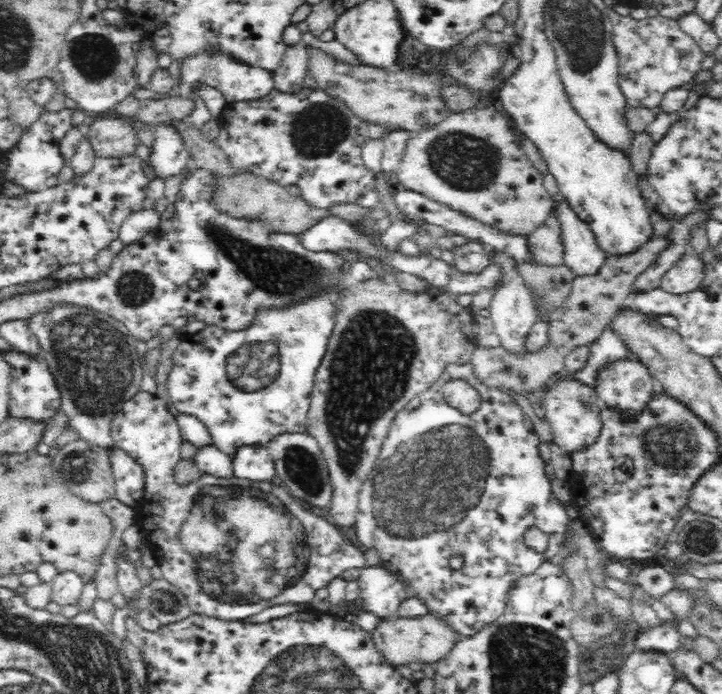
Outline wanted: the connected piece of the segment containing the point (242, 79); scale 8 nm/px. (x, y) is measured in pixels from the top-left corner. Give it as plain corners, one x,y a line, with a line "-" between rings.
206,44
193,53
177,58
180,64
179,83
187,90
194,82
217,90
227,103
256,100
266,96
273,89
271,73
259,66
248,64
218,44

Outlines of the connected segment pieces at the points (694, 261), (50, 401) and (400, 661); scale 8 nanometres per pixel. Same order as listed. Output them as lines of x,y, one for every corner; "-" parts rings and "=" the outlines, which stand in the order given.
694,252
677,260
664,274
659,287
670,294
681,295
696,290
705,278
705,264
=
17,352
6,353
6,358
13,366
14,371
14,378
9,387
10,416
32,418
33,420
48,420
48,418
56,416
60,410
61,395
43,358
34,361
22,354
17,354
=
429,612
426,613
424,616
421,617
388,617
388,618
381,618
378,620
378,624
370,630
370,641
373,644
374,650
384,659
386,664
390,666
404,666
404,664
414,664
414,662
418,662
418,664
425,665
426,663
435,663
437,664
442,657
446,656
446,653
453,647
453,644
458,641
460,638
459,636
455,636
454,633
450,632
449,627
447,627
444,623
440,622
437,619
437,616
431,615

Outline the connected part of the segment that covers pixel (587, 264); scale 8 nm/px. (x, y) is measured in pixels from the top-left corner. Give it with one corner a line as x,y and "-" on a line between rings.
566,197
553,206
553,217
561,228
564,263
578,275
594,274
606,258
592,227
570,205

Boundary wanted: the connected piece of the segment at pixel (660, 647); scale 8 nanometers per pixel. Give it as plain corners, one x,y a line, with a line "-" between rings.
663,622
660,626
638,634
634,640
636,652
671,653
679,647
680,634
670,622

